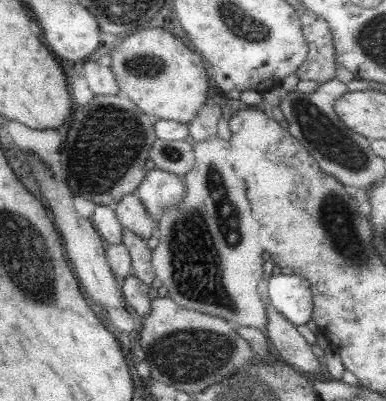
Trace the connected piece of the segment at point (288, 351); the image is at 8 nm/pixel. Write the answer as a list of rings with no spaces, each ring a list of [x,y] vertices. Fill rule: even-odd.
[[[264,293],[263,299],[267,311],[266,337],[273,353],[309,376],[325,379],[321,373],[321,364],[311,351],[311,344],[290,320],[282,316]]]

